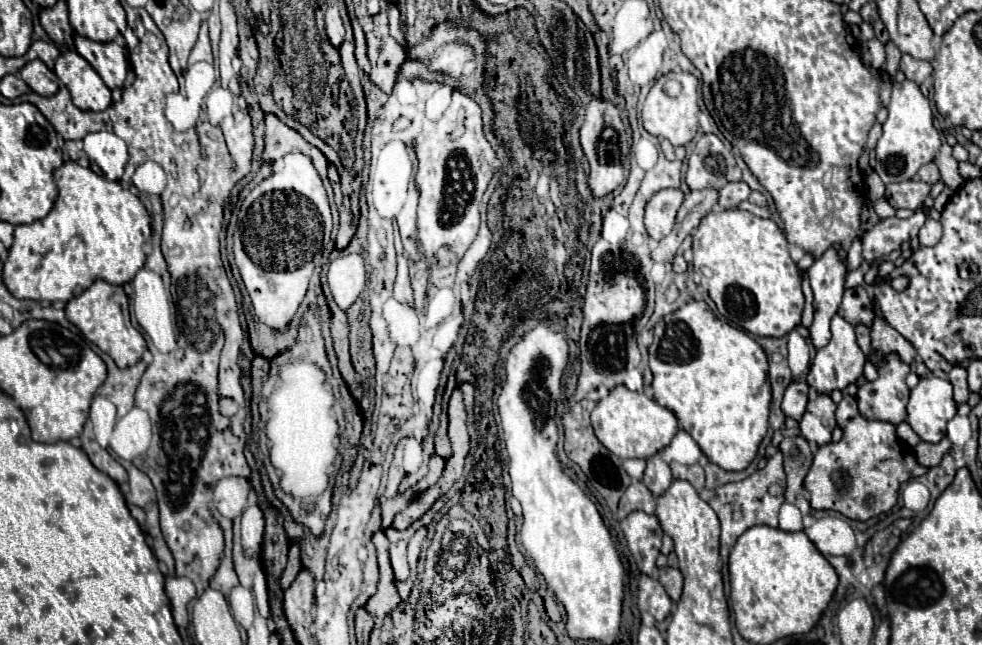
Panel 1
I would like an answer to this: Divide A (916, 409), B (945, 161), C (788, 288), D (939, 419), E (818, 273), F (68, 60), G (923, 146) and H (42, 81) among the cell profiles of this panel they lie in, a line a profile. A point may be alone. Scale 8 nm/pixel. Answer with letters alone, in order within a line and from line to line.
A D
B
C
E
F
G
H

